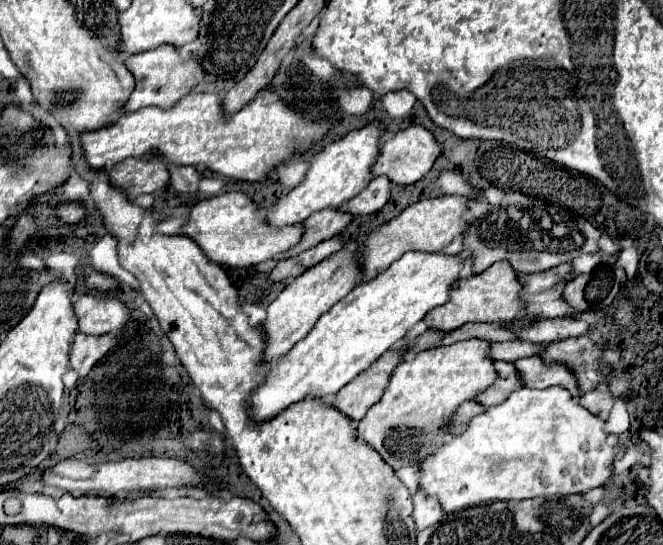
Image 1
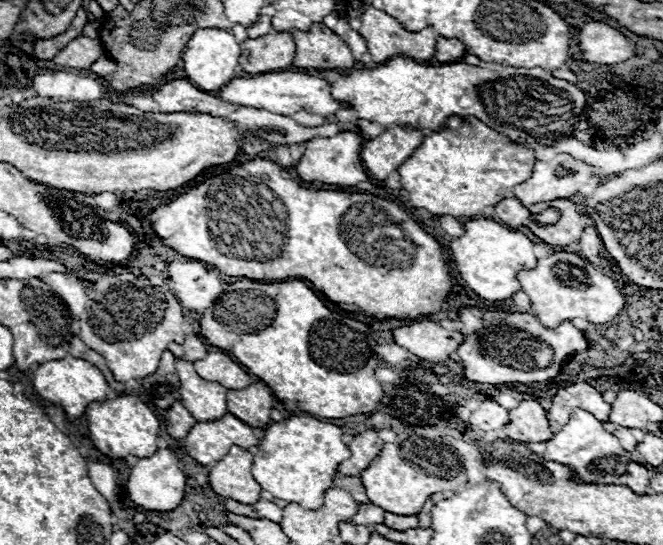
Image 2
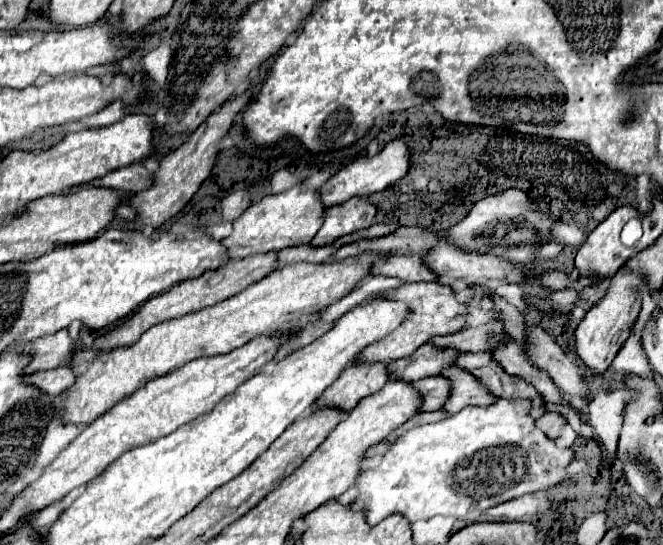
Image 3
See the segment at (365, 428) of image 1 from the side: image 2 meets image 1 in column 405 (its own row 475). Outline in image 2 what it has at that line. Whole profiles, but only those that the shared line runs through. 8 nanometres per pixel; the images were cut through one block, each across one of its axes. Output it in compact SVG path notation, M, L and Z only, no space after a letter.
M384 444L382 454L360 474L360 480L372 504L398 516L418 516L424 502L432 494L448 492L448 490L460 492L460 488L468 484L466 472L460 472L460 476L428 476L428 472L420 472L420 468L412 468L412 464L408 464L408 460L400 456L400 448L396 448L396 444Z

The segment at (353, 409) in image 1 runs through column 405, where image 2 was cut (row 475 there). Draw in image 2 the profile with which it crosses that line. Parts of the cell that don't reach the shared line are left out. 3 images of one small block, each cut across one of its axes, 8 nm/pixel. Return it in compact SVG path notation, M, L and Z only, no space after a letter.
M366 430L366 432L354 436L354 440L348 444L348 448L352 450L352 456L348 460L344 460L344 464L340 464L338 474L358 476L382 452L384 442L378 438L378 434L374 430Z

